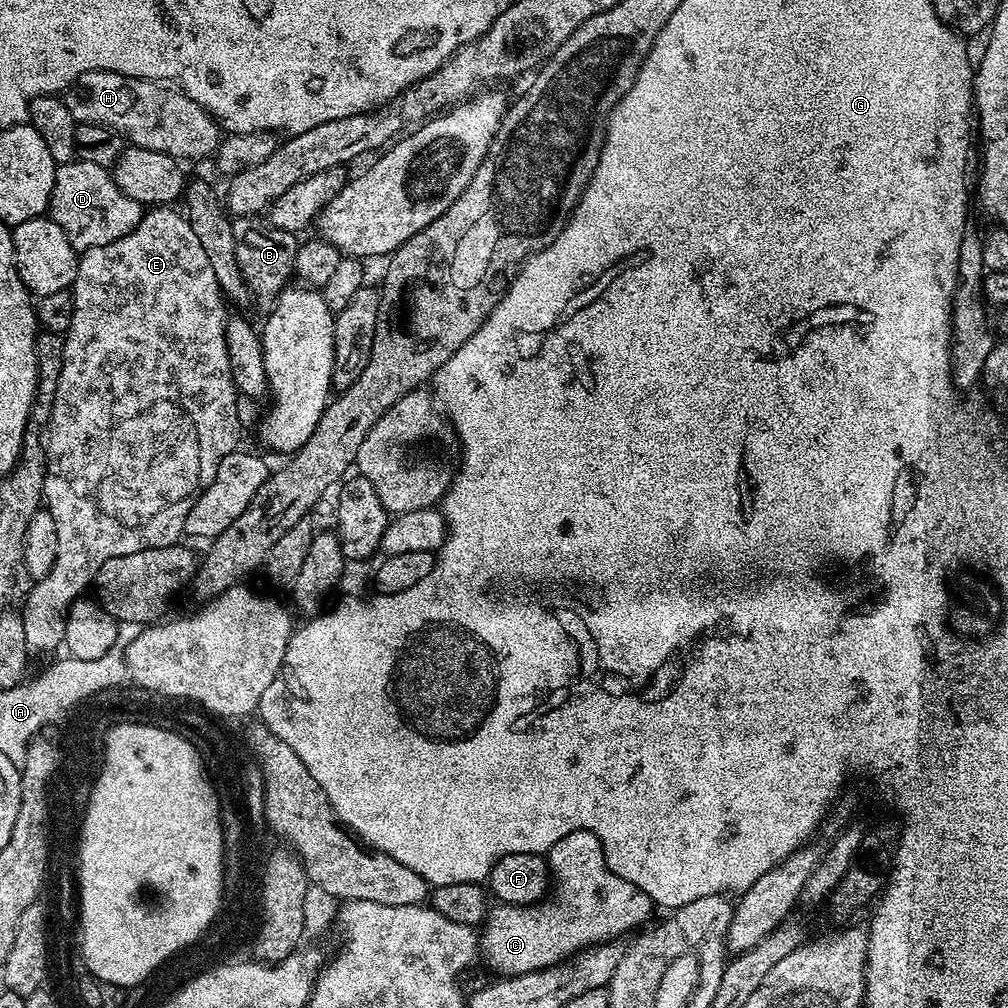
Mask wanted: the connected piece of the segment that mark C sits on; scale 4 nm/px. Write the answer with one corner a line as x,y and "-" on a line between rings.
571,832
566,834
546,853
546,863
550,873
551,892
545,906
496,906
484,919
482,931
478,936
478,952
497,973
500,978
521,976
527,972
537,972
555,964
563,964
569,958
583,953
585,950
609,942
619,941
627,932
635,933
652,916
654,905
652,899
634,886
634,882
626,882
626,878
618,878
606,866
606,858
602,850
602,842
589,832

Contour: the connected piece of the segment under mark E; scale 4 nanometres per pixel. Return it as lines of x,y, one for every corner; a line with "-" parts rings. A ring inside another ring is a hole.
156,206
145,211
144,217
138,222
130,234
110,242
106,246
91,248
83,253
76,262
76,277
70,289
74,298
74,318
70,318
70,326
64,336
64,361
62,362
62,378
58,378
58,390
54,394
54,406
48,419
44,449
46,450
46,482
44,483
44,500
46,511
54,518
54,526
58,529
58,554
54,558
54,566
46,578
35,581
32,591
22,605
24,621
24,637
29,653
52,652
64,642
64,613
76,600
85,595
84,592
93,587
102,562
110,562
110,558
122,554
138,554
138,550
150,550
177,543
184,536
186,514
190,514
190,506
214,482
214,474
218,474
218,462
226,458
226,454
237,451
240,440
240,412
236,409
238,393
236,383
230,374
230,358
226,354
226,300
218,286
218,278
214,278
214,270
206,259
198,237
190,230
187,215
180,216
168,206

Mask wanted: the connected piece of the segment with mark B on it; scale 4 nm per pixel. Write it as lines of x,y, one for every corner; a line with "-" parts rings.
259,215
235,217
232,229
238,270
242,270
242,278
246,278
246,286
250,290
255,307
260,307
261,313
267,314
276,307
276,301
293,279
297,237
286,230
278,230

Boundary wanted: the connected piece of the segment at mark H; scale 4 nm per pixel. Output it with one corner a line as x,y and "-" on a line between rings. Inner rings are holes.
87,72
78,77
68,91
63,93
64,104
77,124
101,124
121,133
131,147
158,150
167,156
175,156
181,162
200,160
217,151
222,139
222,129
216,119
194,98
179,88
158,80
143,80
141,76
123,76
117,72

